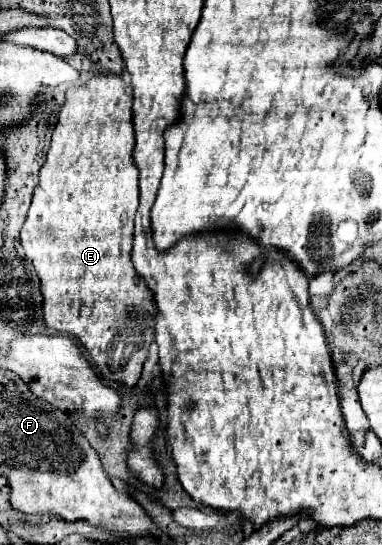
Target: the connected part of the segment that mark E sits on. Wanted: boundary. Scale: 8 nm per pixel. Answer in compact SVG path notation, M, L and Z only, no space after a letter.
M97 75L93 79L89 79L87 85L83 87L71 87L67 91L67 99L59 111L59 121L53 129L53 139L51 139L51 147L47 153L47 159L39 171L39 185L33 191L33 201L31 201L31 209L27 215L27 221L21 229L21 245L25 249L25 257L31 261L31 265L35 267L39 281L41 281L41 295L43 295L43 321L47 323L47 327L61 331L61 333L69 333L73 337L79 339L79 343L83 345L83 349L87 351L87 355L91 357L91 361L95 363L95 369L99 373L101 379L117 383L125 389L131 389L137 385L139 377L141 377L141 369L143 363L147 359L149 353L149 345L155 341L155 301L151 291L147 291L147 285L143 283L143 279L139 279L133 263L131 263L131 245L133 245L133 221L135 221L135 211L139 207L139 169L135 167L135 161L131 157L133 153L133 145L135 145L135 137L133 137L133 121L131 121L131 95L127 91L127 85L121 77L111 77L111 75Z

